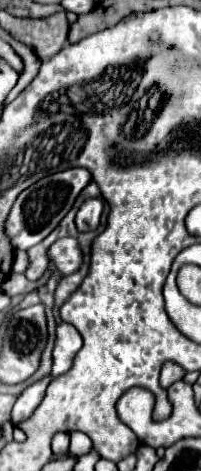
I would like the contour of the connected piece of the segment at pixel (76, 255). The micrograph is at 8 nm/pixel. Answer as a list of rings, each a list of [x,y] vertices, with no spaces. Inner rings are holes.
[[[76,238],[56,240],[48,248],[48,260],[54,266],[66,266],[66,274],[76,272],[78,266],[82,264],[82,254],[80,254],[80,246],[78,246]]]

